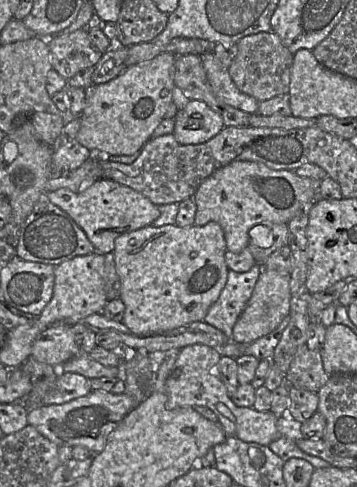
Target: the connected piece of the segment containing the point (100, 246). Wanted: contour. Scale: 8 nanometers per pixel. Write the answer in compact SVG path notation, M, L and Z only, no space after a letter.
M108 179L96 180L78 191L60 188L47 193L46 198L66 212L85 232L96 252L103 255L114 251L118 236L151 226L160 216L158 206L147 197Z

